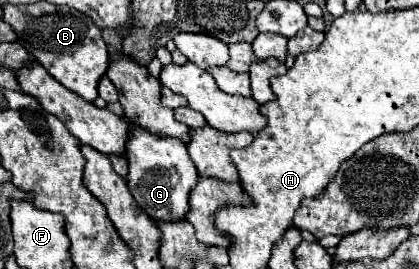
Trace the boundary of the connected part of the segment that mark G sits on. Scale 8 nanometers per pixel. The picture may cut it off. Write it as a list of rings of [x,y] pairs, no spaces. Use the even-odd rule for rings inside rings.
[[[129,124],[129,136],[125,144],[125,158],[129,162],[127,184],[137,200],[137,204],[153,218],[153,220],[181,220],[185,218],[189,206],[187,198],[191,188],[197,184],[197,170],[187,154],[187,146],[183,140],[173,136],[159,136],[145,130],[139,124]]]

